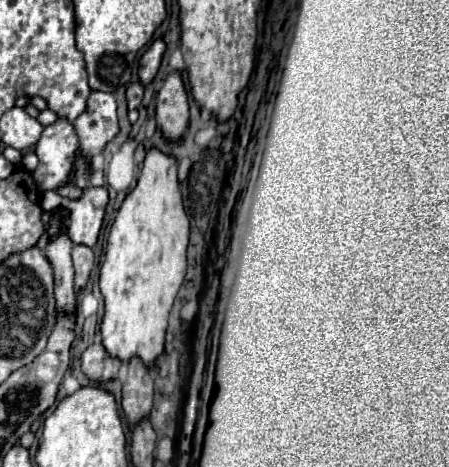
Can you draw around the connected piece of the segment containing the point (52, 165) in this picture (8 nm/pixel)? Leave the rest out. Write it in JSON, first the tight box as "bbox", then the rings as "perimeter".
{"bbox":[34,118,78,192],"perimeter":[[[58,118],[54,124],[44,128],[40,140],[36,142],[38,168],[34,170],[36,184],[42,192],[58,190],[60,186],[70,184],[76,150],[78,136],[68,120]]]}

